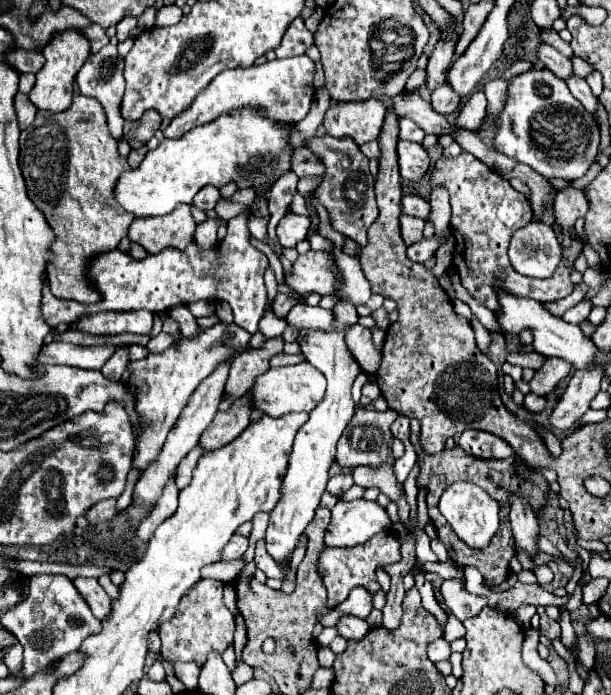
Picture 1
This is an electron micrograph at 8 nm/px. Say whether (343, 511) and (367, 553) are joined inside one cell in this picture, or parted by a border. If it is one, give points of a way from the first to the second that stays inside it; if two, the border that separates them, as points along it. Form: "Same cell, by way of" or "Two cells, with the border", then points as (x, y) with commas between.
Two cells, with the border (325, 545), (329, 547), (354, 547), (365, 544), (376, 534), (390, 531)

